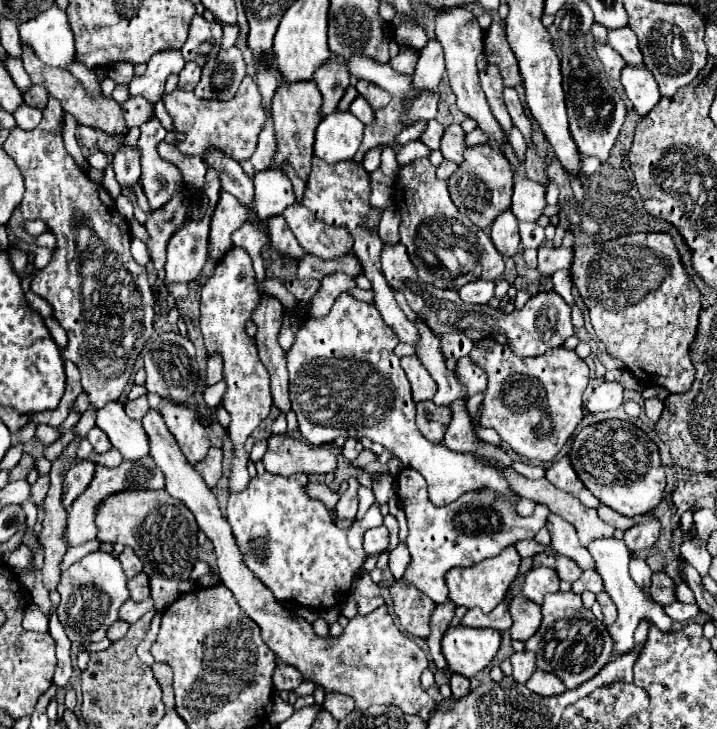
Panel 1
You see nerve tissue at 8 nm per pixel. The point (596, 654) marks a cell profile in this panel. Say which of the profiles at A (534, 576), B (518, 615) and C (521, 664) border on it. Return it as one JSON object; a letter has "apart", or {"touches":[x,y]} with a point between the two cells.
{"A":{"touches":[546,595]},"B":{"touches":[539,624]},"C":{"touches":[534,657]}}

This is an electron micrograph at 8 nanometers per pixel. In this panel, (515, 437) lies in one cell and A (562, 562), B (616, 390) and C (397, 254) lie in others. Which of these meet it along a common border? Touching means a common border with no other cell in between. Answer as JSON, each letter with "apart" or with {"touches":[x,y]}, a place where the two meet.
{"A":"apart","B":{"touches":[583,404]},"C":{"touches":[531,356]}}

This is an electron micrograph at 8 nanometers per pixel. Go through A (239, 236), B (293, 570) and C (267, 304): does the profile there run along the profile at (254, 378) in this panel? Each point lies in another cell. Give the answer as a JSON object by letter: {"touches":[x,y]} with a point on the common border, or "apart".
{"A":{"touches":[250,260]},"B":{"touches":[244,489]},"C":{"touches":[264,370]}}

